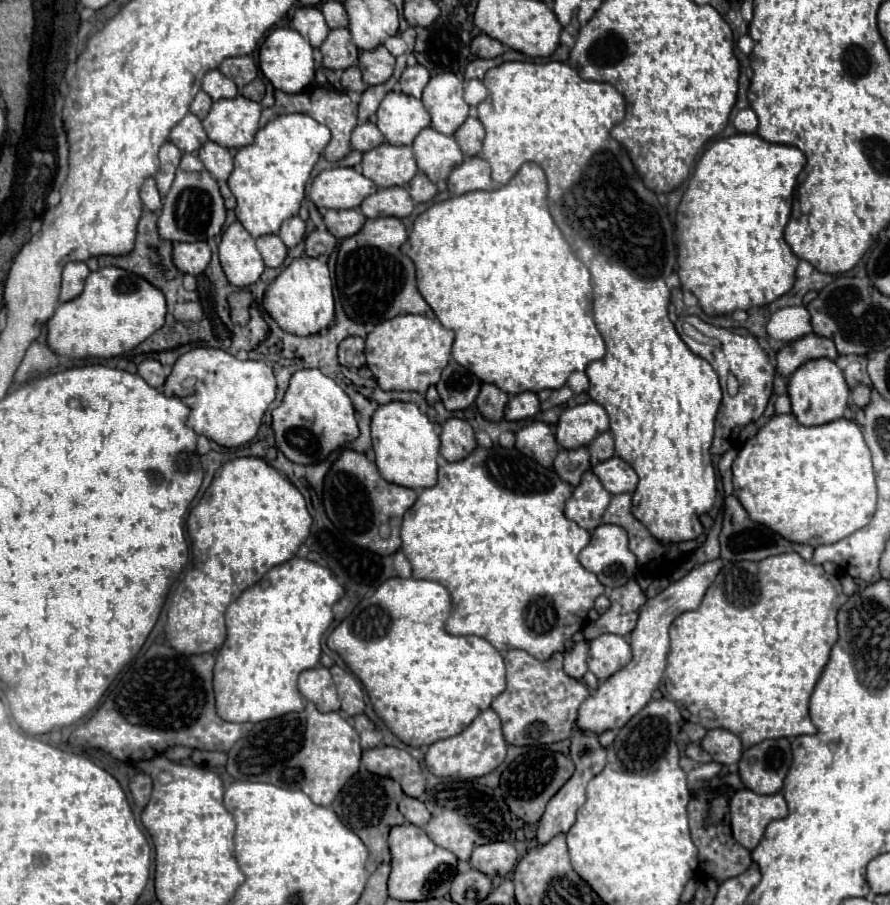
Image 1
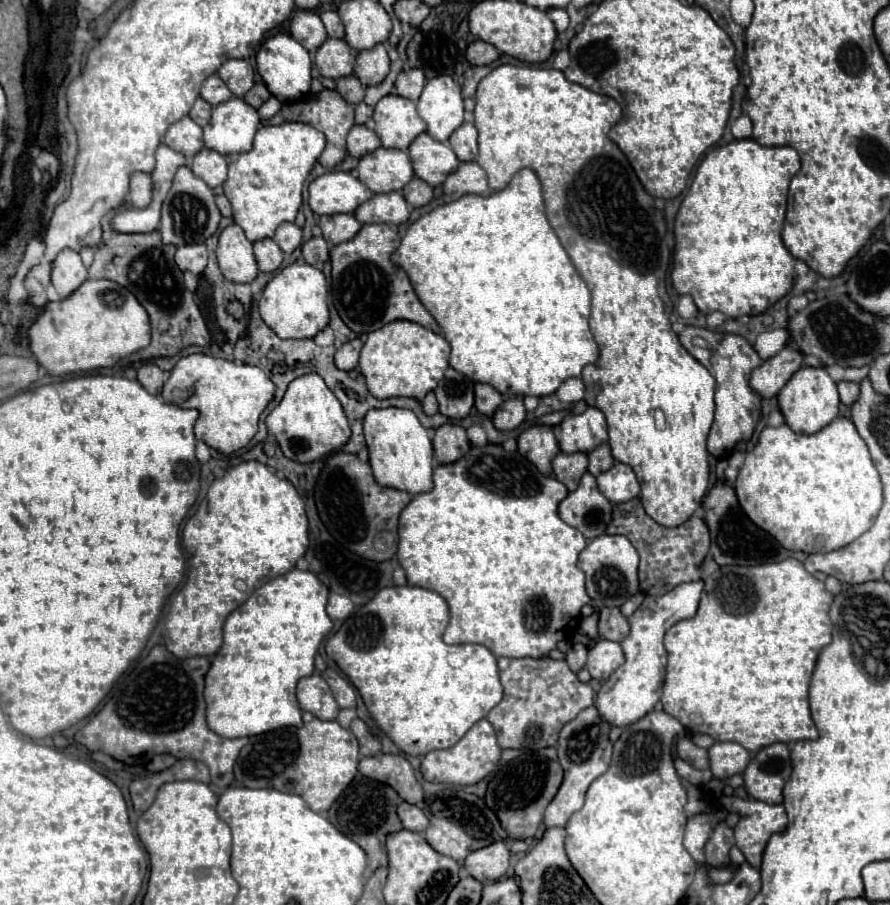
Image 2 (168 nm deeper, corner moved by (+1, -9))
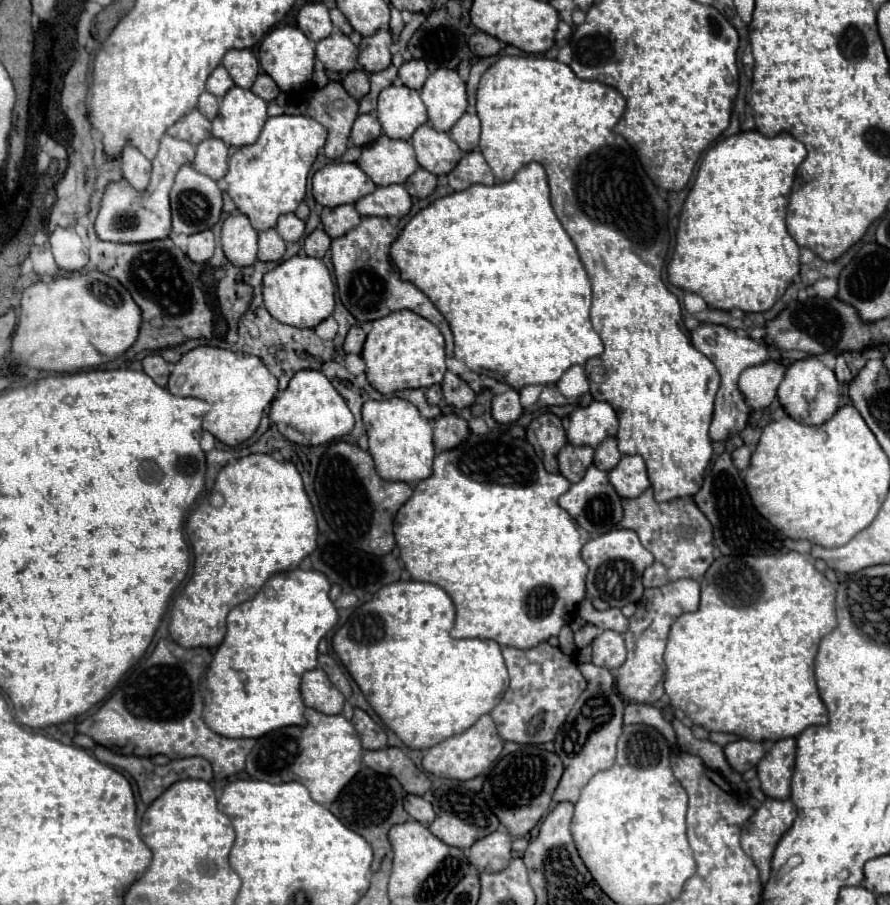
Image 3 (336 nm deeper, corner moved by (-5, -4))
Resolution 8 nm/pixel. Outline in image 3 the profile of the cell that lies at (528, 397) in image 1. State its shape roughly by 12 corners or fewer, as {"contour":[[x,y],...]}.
{"contour":[[515,389],[493,395],[491,415],[497,423],[513,423],[523,407]]}

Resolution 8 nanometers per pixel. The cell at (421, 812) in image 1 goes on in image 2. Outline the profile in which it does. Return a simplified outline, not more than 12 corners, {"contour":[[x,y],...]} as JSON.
{"contour":[[399,804],[403,828],[423,832],[429,826],[427,816],[417,806]]}

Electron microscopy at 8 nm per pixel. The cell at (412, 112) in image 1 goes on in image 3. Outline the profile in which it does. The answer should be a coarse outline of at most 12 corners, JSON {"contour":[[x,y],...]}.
{"contour":[[389,85],[377,117],[391,139],[427,123],[419,91]]}

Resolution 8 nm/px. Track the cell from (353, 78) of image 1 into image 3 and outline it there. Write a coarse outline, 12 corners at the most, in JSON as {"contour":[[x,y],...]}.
{"contour":[[351,71],[343,77],[343,87],[351,97],[369,93],[365,71]]}

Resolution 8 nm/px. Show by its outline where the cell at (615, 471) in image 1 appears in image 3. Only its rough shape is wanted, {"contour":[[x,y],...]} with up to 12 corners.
{"contour":[[623,455],[609,481],[621,497],[649,487],[641,455]]}

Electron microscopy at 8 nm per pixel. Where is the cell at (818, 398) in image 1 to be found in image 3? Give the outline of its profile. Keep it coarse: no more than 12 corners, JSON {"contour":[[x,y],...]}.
{"contour":[[817,357],[787,367],[785,413],[821,425],[839,409],[835,373]]}

